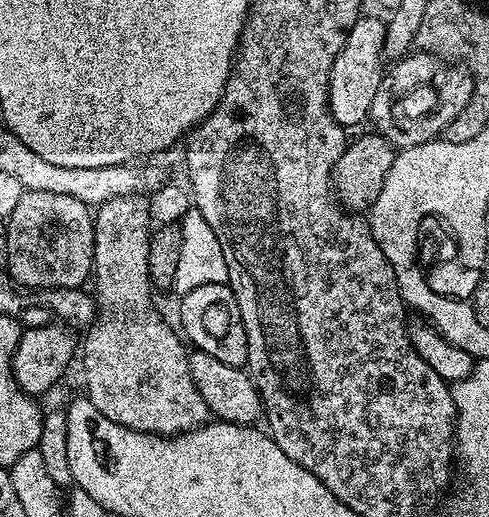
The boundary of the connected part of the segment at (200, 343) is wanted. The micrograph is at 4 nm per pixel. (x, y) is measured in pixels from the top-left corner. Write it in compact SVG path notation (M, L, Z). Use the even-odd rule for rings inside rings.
M226 282L200 284L200 288L192 288L187 294L181 295L180 301L177 325L180 330L182 325L181 333L188 339L189 345L208 352L208 356L216 356L216 360L224 364L245 367L248 336L244 332L244 320L240 320L240 308L232 288Z

